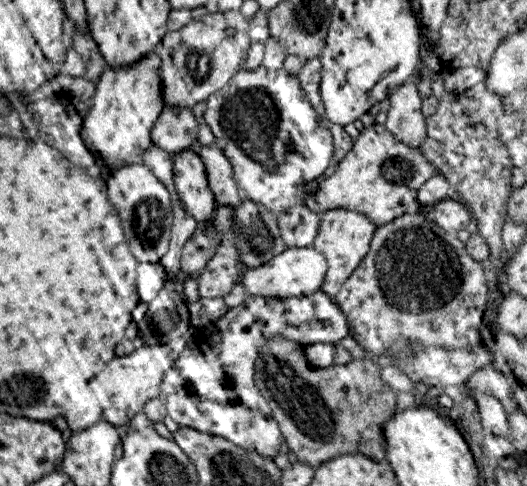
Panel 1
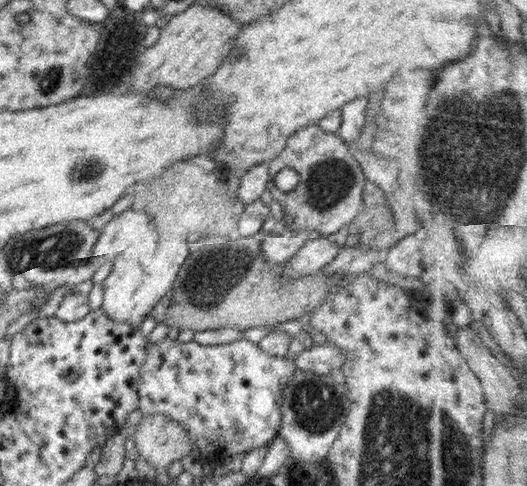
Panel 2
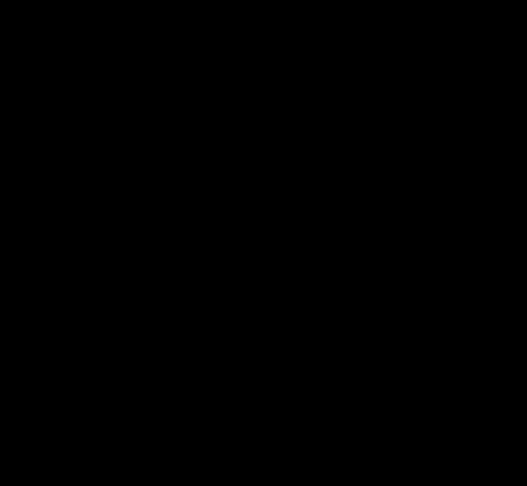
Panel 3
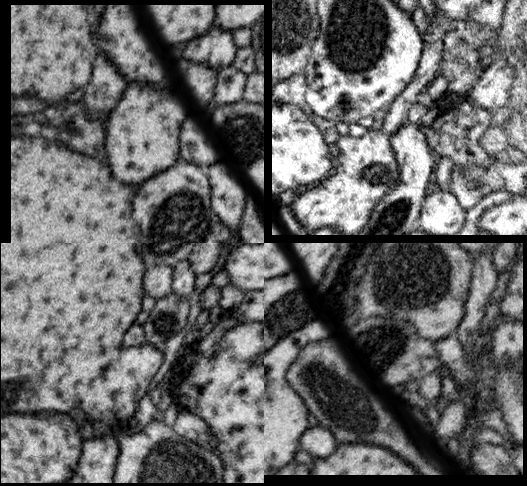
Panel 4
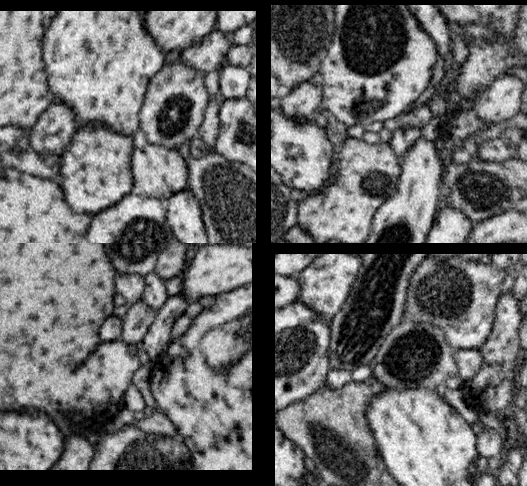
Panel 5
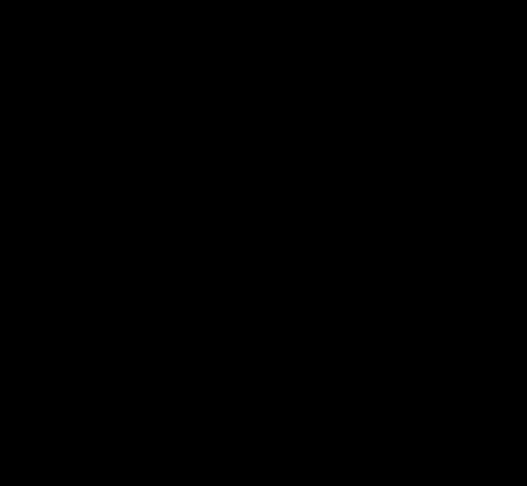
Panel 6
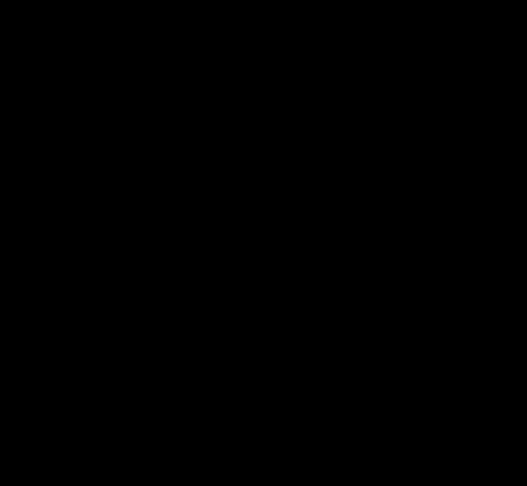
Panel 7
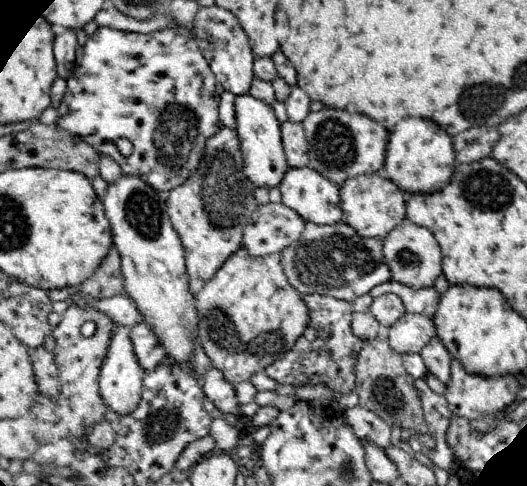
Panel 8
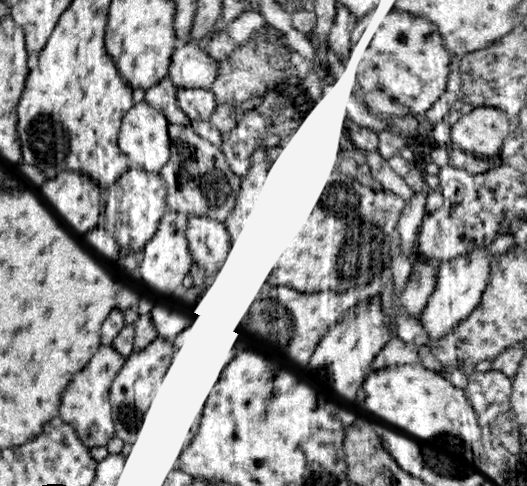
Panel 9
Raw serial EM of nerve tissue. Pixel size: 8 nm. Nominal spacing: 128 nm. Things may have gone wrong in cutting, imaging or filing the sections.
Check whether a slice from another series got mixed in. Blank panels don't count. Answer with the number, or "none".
2

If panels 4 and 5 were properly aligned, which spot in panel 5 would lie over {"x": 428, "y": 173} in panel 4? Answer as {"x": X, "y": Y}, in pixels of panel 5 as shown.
{"x": 437, "y": 178}

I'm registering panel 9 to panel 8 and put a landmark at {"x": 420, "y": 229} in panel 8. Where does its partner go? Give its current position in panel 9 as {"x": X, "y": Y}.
{"x": 123, "y": 142}

